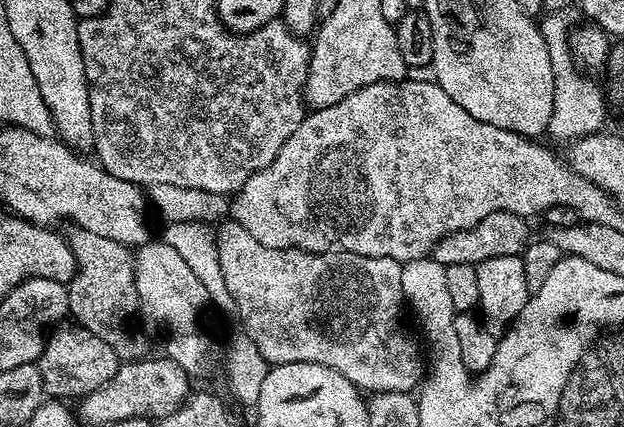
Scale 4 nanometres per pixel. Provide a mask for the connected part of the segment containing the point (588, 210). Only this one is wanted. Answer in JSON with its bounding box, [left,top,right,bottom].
[231,78,605,262]

